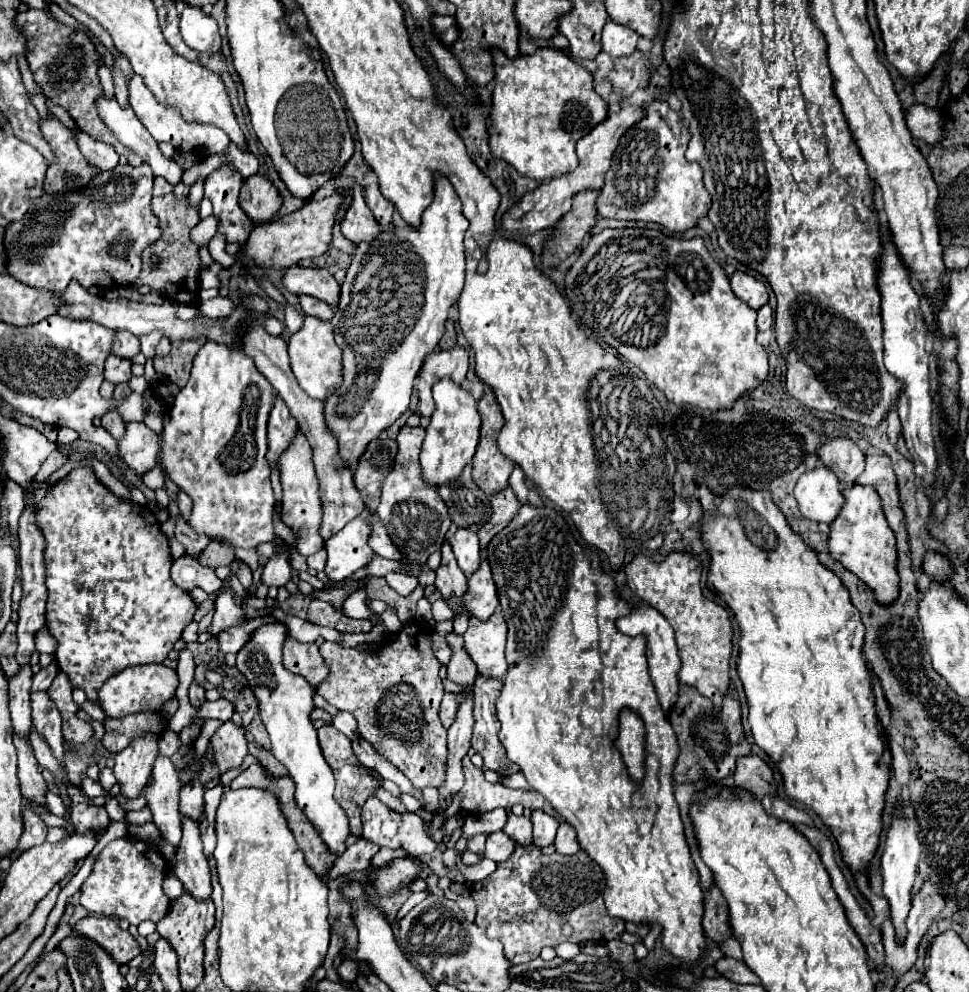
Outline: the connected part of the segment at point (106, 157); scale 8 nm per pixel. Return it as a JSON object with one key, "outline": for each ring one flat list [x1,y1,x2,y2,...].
{"outline":[[75,133,75,139,83,151,83,155,87,157,87,161,95,167,99,167,101,171,113,171,119,163,119,155,113,147,91,139,87,133]]}

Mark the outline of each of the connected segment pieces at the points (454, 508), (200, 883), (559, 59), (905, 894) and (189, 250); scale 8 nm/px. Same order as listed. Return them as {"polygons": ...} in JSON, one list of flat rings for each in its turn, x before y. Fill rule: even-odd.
{"polygons":[[[471,463,451,485,437,487,439,497,447,503,449,515,457,527,479,531,491,517,489,495,483,493,471,479]],[[183,819,183,839,169,871,179,877,185,891,195,899,211,899,211,869,203,855,197,821]],[[545,47,533,55,521,55,517,59,509,59,501,51,493,51,495,61,495,89,491,103,491,127,489,127,489,147,493,155,511,163,521,175,549,181,557,173,571,173,577,167,575,143,585,137,595,125,599,125,607,117,607,103,595,91,593,75,577,65,563,51]],[[897,807,891,831,887,835,887,847,885,847,885,853,881,857,883,893,885,893,885,897,889,899,889,905,891,905,891,923,895,927,897,943,903,943,903,939,905,939,905,919,907,919,909,907,911,907,911,887,913,887,913,881,915,881,915,875,917,875,917,861,919,861,919,855,921,855,919,831,921,831,919,823,909,821,903,815,899,815,899,807]],[[167,193,163,197,153,197,153,211,161,219,163,235,157,243,153,243,153,247,143,251,141,275,139,275,137,283,133,283,133,285,135,287,137,285,149,285,155,291,163,291,165,297,175,301,175,303,197,305,199,291,201,291,201,281,199,281,201,259,199,259,199,247,191,241,189,233,191,233,191,227,195,227,201,221,199,209,189,203,189,197,177,199,173,193],[151,253,157,253,161,257,161,263,157,269,151,267,151,259,149,259]]]}

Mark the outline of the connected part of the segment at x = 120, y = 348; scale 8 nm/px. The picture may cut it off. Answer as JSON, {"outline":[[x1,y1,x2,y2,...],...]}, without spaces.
{"outline":[[117,331,117,337,113,339,111,353,117,355,117,357,131,359,133,355,139,353,139,341,137,341,137,337,133,333,129,333,129,331]]}

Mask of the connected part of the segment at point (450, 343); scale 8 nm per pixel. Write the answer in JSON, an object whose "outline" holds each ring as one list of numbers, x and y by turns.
{"outline":[[453,319,447,321,447,331,439,343,439,349,453,349,457,345,457,333,455,333,455,325,453,325]]}

